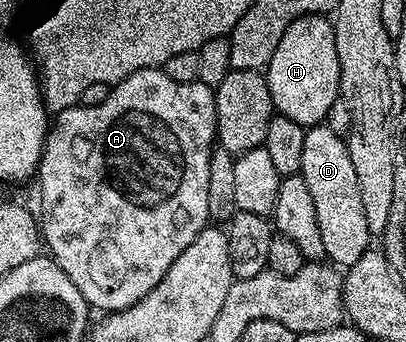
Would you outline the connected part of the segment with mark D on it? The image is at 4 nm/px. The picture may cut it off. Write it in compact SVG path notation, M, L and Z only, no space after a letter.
M325 125L309 128L304 137L304 154L300 165L304 182L312 193L312 202L316 204L316 221L320 224L320 234L324 240L326 259L339 269L349 269L364 257L364 253L371 250L372 236L368 229L368 220L364 218L364 204L360 202L360 185L356 182L356 168L352 166L352 157L346 148L346 140L336 137L332 129Z

